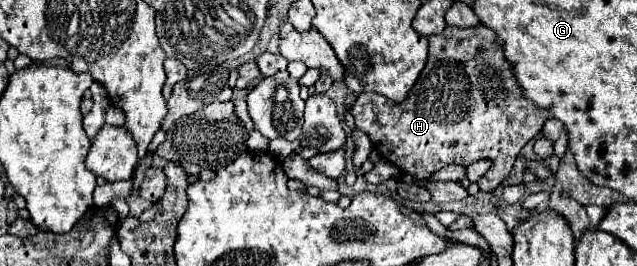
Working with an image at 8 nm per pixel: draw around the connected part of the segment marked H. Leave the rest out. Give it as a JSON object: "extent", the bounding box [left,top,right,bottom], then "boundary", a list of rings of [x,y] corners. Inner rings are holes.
{"extent":[352,24,552,192],"boundary":[[[482,24],[474,28],[446,26],[442,34],[430,36],[428,40],[428,62],[408,92],[408,98],[402,104],[392,104],[380,94],[358,96],[352,108],[356,128],[368,134],[384,160],[420,180],[430,178],[434,172],[450,164],[470,166],[478,160],[492,160],[492,168],[480,178],[478,184],[482,192],[494,192],[508,178],[520,150],[540,132],[544,120],[552,118],[552,114],[548,110],[536,108],[536,104],[522,96],[516,78],[512,76],[512,64],[504,60],[504,54],[496,44],[496,32],[490,28]]]}

